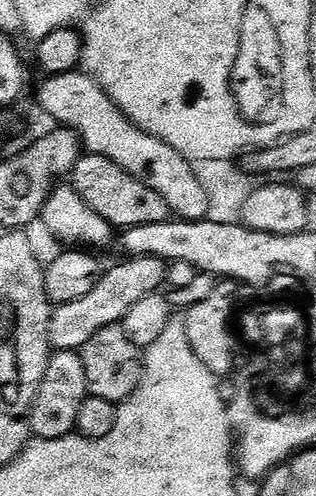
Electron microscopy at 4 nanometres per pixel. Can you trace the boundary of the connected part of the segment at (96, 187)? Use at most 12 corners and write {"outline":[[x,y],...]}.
{"outline":[[82,154],[71,186],[115,229],[171,218],[167,201],[107,157]]}

